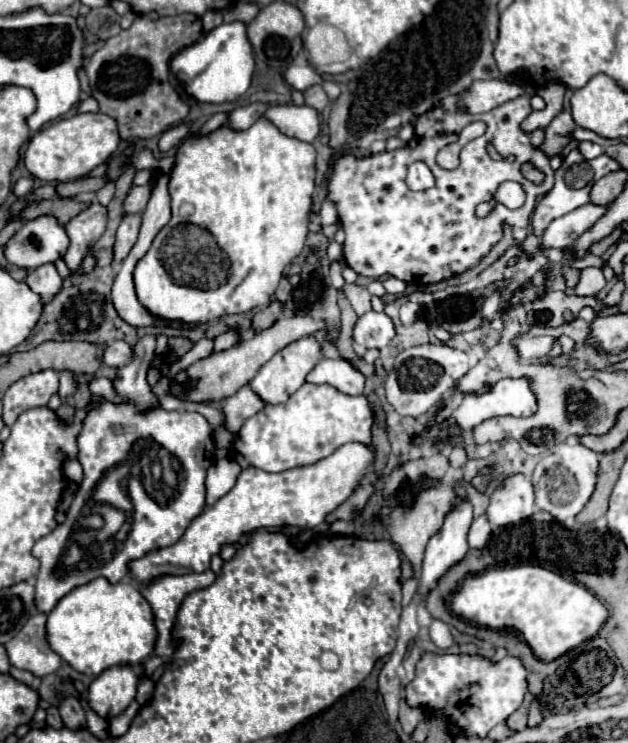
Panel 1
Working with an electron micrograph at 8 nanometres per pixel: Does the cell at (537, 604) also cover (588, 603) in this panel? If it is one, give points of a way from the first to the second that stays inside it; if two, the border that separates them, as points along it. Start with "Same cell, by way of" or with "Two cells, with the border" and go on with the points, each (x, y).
Same cell, by way of (552, 607)

